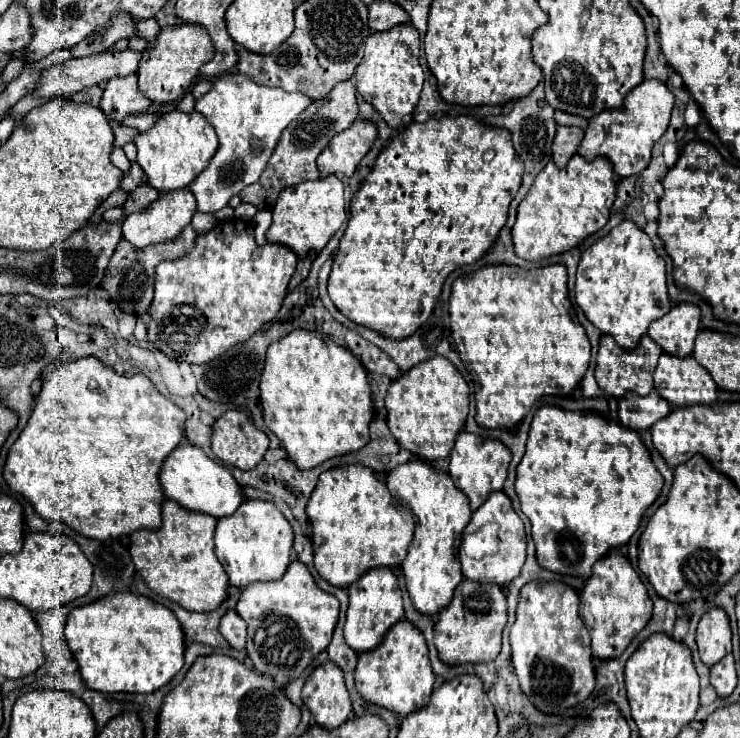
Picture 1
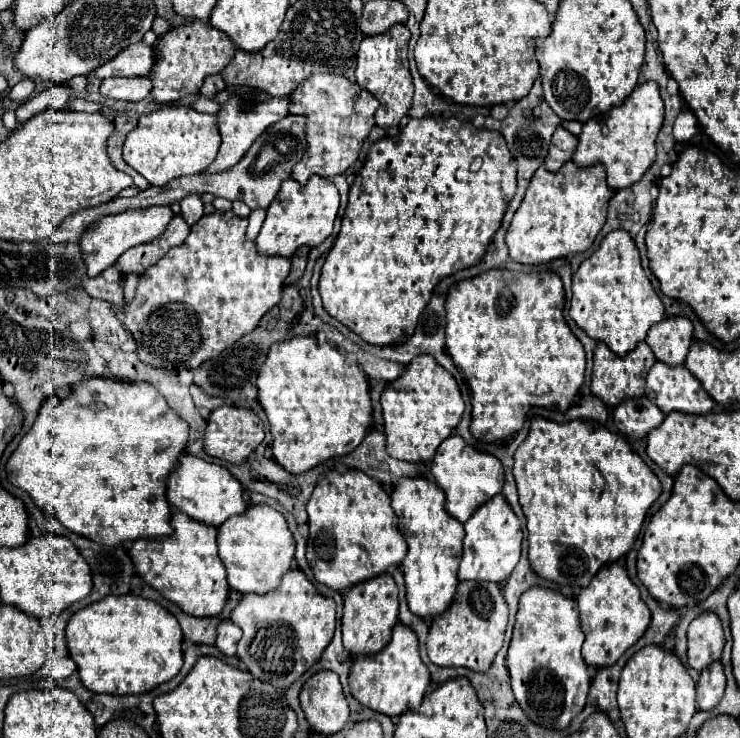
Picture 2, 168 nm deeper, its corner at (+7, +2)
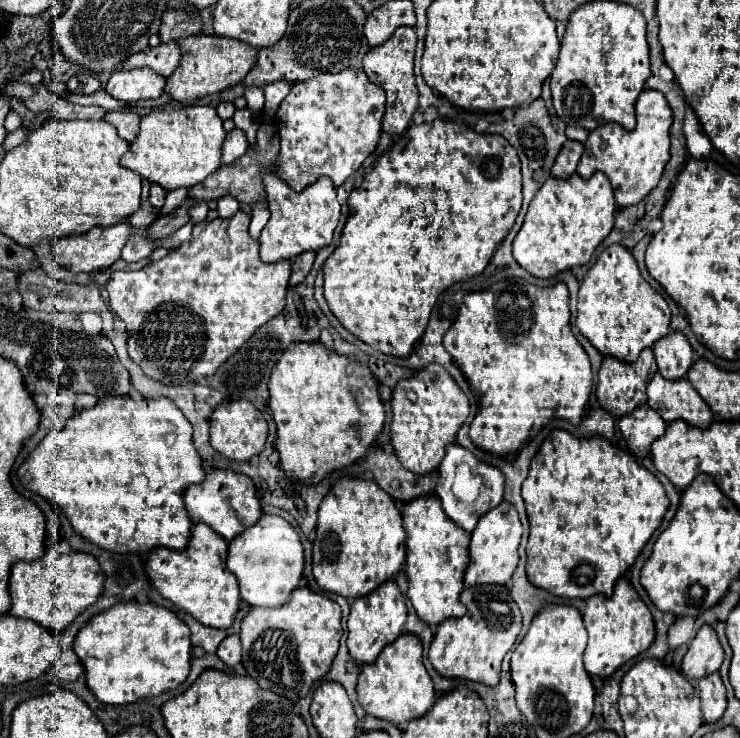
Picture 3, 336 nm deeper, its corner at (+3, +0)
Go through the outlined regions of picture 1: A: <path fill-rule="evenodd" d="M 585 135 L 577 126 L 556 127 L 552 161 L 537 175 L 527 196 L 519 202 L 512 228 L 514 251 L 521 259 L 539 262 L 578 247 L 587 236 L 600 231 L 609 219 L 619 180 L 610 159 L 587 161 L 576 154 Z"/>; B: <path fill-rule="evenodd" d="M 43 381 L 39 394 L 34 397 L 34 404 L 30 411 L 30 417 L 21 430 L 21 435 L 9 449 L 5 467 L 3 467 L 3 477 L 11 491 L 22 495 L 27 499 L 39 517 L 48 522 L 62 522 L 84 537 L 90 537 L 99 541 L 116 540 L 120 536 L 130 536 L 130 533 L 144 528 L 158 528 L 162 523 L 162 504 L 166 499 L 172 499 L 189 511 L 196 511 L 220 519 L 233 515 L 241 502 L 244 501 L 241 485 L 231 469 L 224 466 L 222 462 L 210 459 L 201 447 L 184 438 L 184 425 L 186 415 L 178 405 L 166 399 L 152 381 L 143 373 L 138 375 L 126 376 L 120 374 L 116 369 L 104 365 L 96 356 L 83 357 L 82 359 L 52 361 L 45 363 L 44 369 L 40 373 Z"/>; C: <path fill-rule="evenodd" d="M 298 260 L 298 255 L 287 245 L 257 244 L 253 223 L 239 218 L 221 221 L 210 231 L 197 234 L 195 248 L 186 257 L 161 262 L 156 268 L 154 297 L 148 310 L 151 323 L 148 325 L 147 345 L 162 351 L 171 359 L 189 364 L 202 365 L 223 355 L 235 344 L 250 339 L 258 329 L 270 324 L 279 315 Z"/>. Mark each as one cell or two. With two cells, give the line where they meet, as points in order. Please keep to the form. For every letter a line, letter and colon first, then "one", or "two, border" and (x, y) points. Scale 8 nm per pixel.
A: two, border (575, 153), (562, 167), (559, 167), (552, 161)
B: two, border (184, 438), (162, 460), (158, 470), (158, 481), (166, 498)
C: one

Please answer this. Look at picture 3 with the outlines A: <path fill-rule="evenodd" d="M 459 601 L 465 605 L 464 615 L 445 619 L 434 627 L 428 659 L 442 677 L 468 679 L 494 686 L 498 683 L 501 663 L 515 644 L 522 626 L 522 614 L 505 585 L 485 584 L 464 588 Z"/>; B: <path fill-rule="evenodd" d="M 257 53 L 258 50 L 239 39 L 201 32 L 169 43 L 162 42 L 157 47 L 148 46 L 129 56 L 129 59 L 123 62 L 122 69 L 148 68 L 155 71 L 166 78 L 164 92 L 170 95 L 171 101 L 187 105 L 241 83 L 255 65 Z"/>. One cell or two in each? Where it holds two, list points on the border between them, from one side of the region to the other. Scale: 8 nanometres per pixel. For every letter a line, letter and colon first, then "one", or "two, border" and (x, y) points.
A: one
B: two, border (177, 40), (181, 57), (178, 65), (167, 78)

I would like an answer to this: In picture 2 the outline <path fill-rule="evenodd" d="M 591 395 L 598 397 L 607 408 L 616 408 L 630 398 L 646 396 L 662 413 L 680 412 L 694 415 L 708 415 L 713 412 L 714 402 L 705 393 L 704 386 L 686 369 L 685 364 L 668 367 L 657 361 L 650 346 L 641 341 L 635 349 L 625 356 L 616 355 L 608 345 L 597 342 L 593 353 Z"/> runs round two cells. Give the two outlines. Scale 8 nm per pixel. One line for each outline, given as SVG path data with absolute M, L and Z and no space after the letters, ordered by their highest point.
M641 341L635 349L632 349L625 356L616 355L609 349L608 345L597 342L593 355L591 395L598 397L607 408L616 408L622 404L622 401L645 396L646 376L657 361L653 351L650 350L650 346L645 341Z
M656 361L646 376L645 396L665 414L677 411L694 415L708 415L713 412L715 402L705 393L704 386L686 369L685 364L668 367L661 361Z

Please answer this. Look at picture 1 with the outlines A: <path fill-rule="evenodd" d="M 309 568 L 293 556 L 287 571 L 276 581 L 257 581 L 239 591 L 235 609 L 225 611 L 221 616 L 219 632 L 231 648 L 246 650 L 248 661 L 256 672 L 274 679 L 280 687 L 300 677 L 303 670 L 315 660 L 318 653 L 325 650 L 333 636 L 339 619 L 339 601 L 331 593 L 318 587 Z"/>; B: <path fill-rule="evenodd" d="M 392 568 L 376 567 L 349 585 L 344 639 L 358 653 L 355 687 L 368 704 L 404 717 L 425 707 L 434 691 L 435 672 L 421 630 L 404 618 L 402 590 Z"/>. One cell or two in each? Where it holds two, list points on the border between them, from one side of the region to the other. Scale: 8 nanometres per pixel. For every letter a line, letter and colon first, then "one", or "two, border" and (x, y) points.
A: two, border (236, 609), (237, 614), (246, 625), (246, 649)
B: two, border (404, 618), (397, 620), (374, 648), (358, 653)

